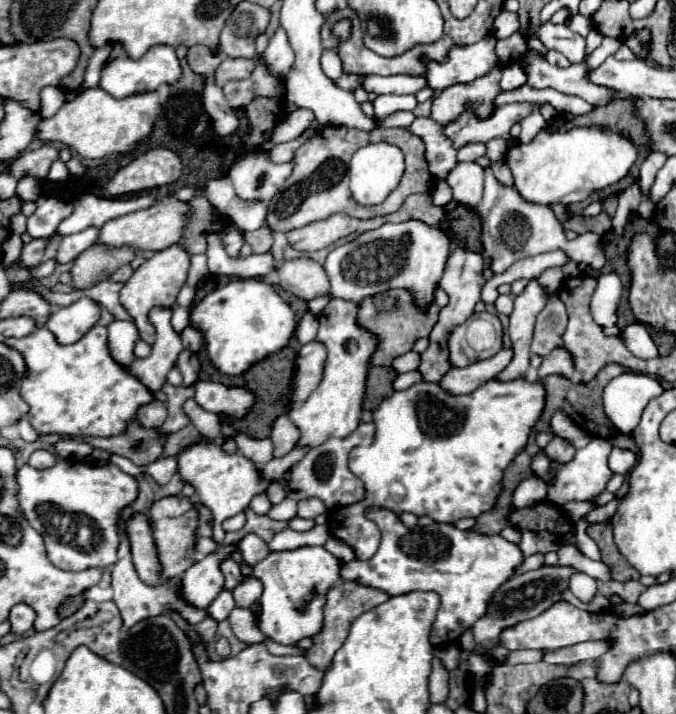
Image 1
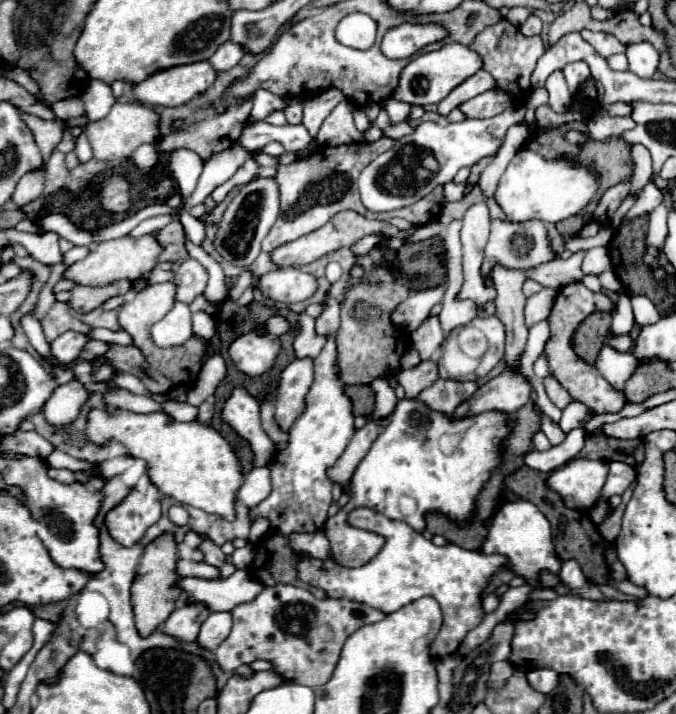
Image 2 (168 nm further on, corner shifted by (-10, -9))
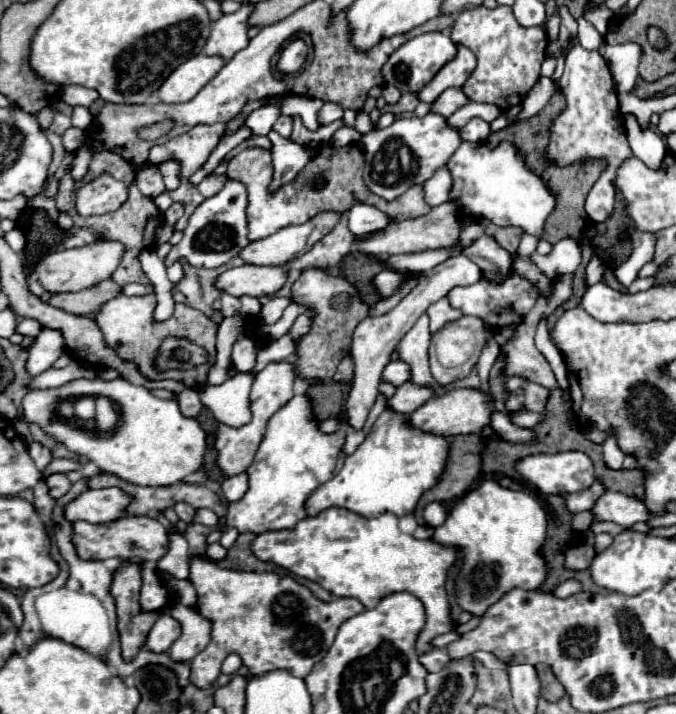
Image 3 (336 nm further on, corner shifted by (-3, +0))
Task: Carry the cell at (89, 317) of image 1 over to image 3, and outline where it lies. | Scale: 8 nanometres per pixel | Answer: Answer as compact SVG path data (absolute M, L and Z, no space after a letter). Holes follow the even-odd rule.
M41 330L35 340L35 346L27 354L27 374L37 376L53 366L53 362L63 354L63 338L59 338L57 330Z

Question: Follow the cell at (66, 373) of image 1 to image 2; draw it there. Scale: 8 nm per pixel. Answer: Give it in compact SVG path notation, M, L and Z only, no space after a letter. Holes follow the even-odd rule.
M72 381L68 385L62 385L46 401L44 419L52 427L70 425L70 423L74 423L78 419L78 415L80 415L82 407L86 405L88 399L90 399L90 391L80 381Z

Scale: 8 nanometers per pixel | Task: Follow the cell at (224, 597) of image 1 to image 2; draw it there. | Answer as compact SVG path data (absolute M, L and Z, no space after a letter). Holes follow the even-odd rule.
M220 611L220 613L212 613L200 629L198 635L198 643L206 649L216 649L222 639L226 639L226 635L230 635L232 629L232 613L230 611Z

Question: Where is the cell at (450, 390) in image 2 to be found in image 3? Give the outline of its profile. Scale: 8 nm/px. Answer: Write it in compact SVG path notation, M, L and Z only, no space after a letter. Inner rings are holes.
M405 382L399 386L393 394L393 398L385 398L385 408L397 412L397 414L411 414L411 410L417 410L423 402L433 398L439 392L439 388L425 388L425 386L411 386L411 382Z

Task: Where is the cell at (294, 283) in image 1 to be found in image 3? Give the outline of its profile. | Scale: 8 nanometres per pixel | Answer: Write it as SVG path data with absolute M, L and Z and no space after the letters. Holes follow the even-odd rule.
M251 266L225 270L217 276L217 290L231 296L271 296L287 280L287 270L281 266Z

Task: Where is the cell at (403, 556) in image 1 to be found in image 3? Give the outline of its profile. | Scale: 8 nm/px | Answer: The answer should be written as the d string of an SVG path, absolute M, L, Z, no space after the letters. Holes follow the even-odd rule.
M329 508L317 516L307 516L289 530L271 530L257 534L251 552L263 560L277 564L299 578L321 584L333 596L357 598L367 610L381 598L395 592L409 592L425 606L427 624L415 642L415 652L423 656L435 636L455 630L449 618L449 602L445 594L445 576L459 558L457 550L447 550L433 540L417 540L399 530L393 514L381 518L363 518L343 508Z

